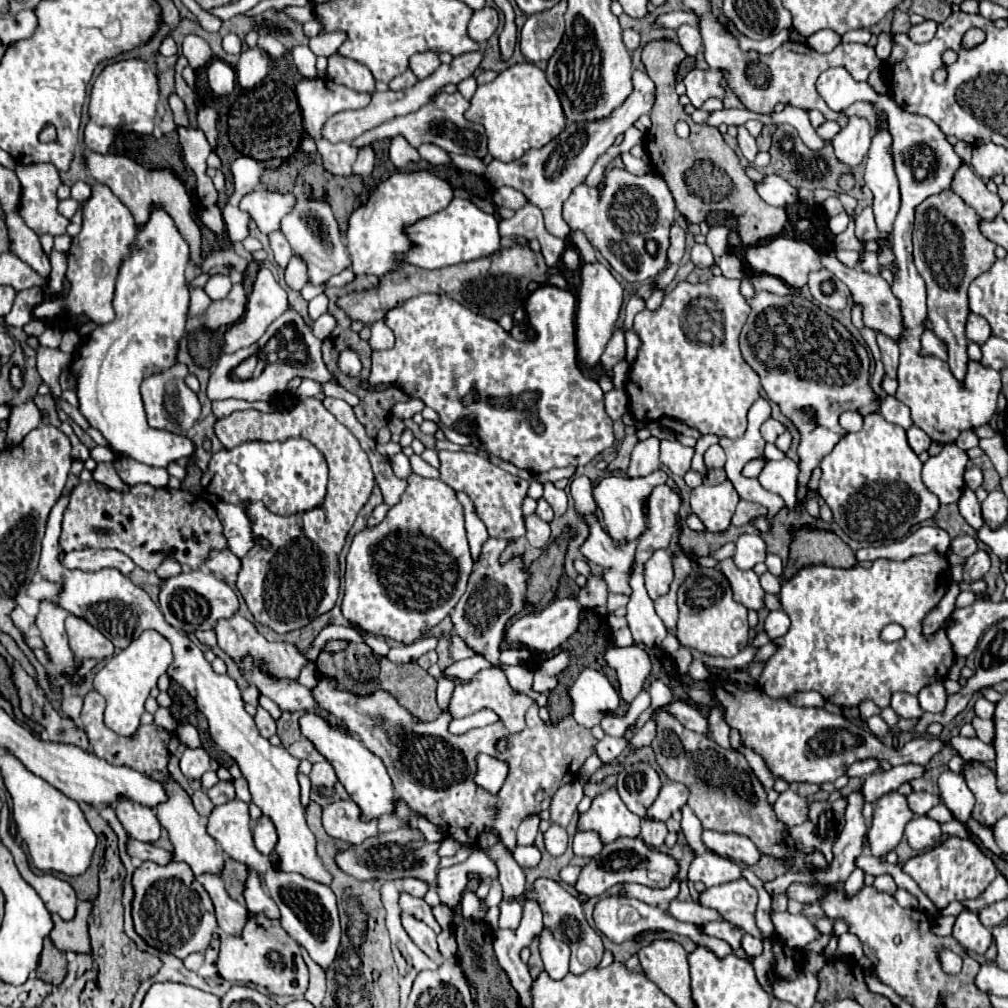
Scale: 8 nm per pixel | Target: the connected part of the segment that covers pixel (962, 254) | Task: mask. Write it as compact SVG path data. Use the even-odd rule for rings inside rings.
M951 189L931 195L915 211L915 267L927 285L927 305L929 305L929 323L939 339L947 343L949 349L949 367L953 377L963 385L967 373L967 345L965 321L969 315L967 305L967 287L975 277L991 269L995 263L995 243L981 237L977 229L977 213L969 209Z

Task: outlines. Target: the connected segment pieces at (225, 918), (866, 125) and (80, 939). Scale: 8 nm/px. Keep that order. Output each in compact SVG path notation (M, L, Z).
M197 877L203 887L207 889L207 893L211 895L213 899L213 905L215 905L215 913L217 913L217 923L219 923L219 929L227 935L233 935L233 937L241 937L241 931L249 919L249 911L245 905L233 901L225 887L223 887L223 881L221 877Z
M849 117L847 125L833 137L831 145L833 145L839 161L855 167L867 155L869 145L871 145L871 137L873 137L873 127L867 119Z
M81 901L73 921L63 921L59 915L53 915L55 927L49 937L57 949L91 955L91 941L89 941L91 907L93 905L89 901Z

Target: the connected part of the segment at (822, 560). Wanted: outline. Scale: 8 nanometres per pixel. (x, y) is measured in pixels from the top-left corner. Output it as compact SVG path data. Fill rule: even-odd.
M801 529L799 533L795 533L795 539L791 543L791 555L783 571L783 579L793 579L797 571L809 565L849 569L857 565L857 559L851 547L843 543L835 533L819 529Z

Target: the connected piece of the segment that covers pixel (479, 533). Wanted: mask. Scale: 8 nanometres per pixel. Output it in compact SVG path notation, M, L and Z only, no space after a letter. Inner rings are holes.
M457 493L457 497L465 507L465 527L467 527L471 557L473 557L473 561L477 561L483 543L489 539L489 533L487 533L485 525L481 521L477 521L477 515L473 513L473 505L469 505L469 497L465 497L465 493Z

